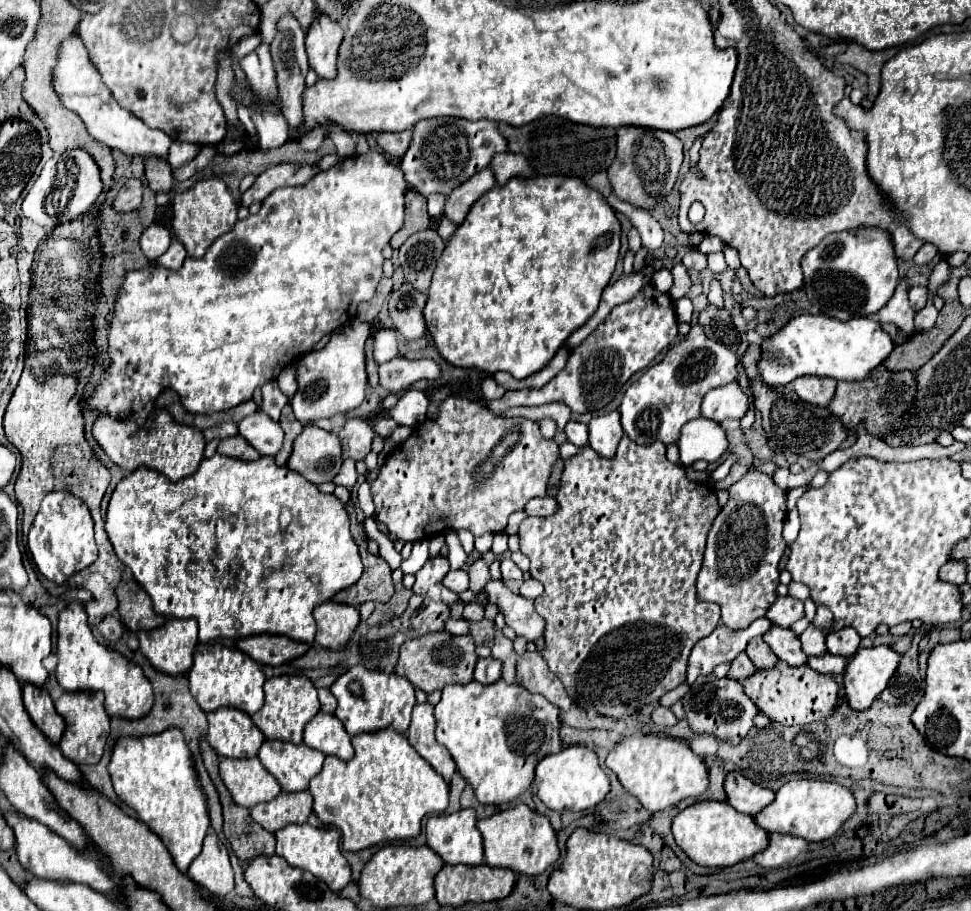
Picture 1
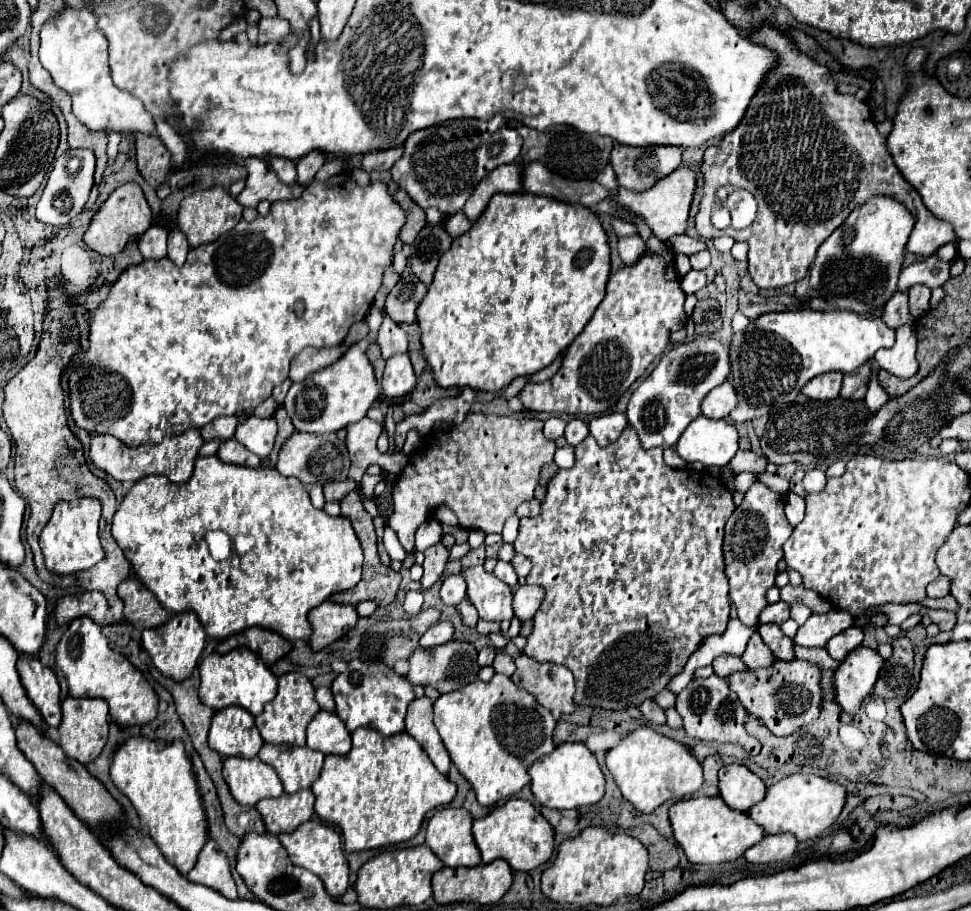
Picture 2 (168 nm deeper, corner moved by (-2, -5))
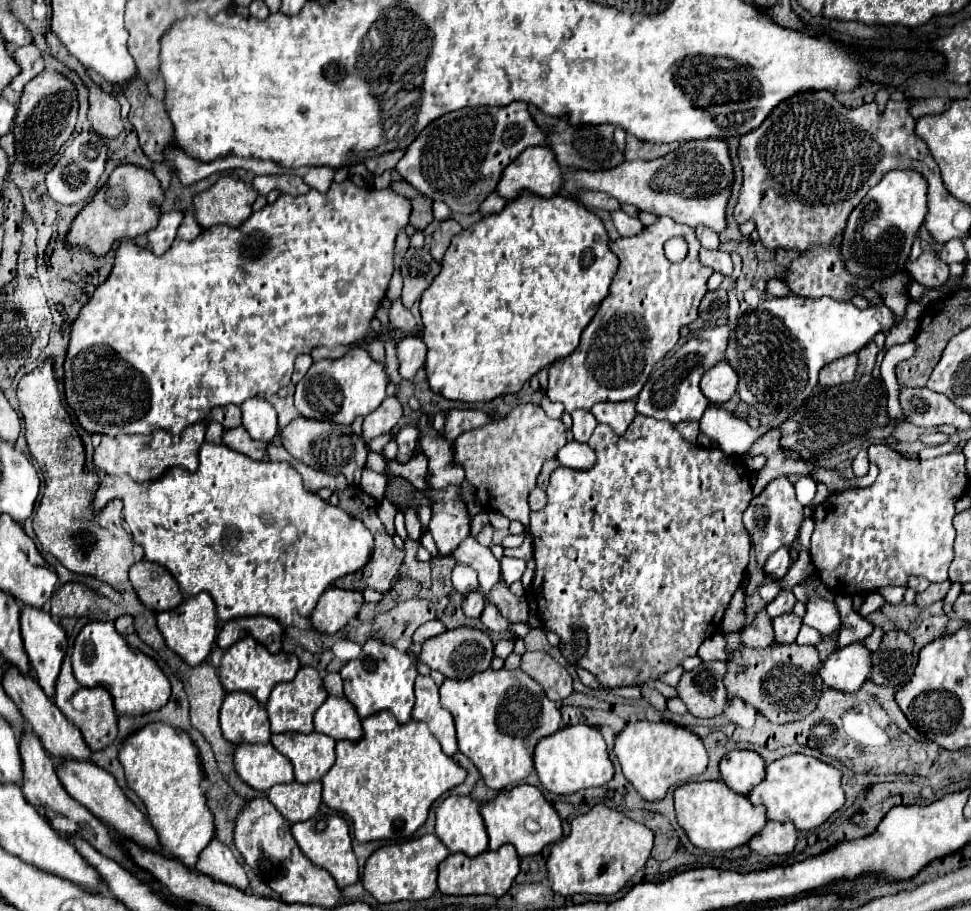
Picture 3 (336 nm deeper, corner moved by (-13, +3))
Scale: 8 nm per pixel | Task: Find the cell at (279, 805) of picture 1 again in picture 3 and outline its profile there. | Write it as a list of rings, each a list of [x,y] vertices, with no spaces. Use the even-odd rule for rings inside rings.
[[[322,782],[276,784],[268,792],[268,800],[290,824],[304,822],[320,808]]]

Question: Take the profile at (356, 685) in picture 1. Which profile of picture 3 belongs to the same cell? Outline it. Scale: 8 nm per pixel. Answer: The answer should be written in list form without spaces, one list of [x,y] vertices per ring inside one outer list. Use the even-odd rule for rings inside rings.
[[[368,640],[362,646],[360,656],[350,660],[340,670],[340,676],[344,680],[344,696],[352,702],[360,718],[372,716],[382,710],[392,712],[400,724],[406,724],[412,718],[414,680],[418,676],[418,670],[416,662],[406,652],[400,652],[394,646],[378,640]]]

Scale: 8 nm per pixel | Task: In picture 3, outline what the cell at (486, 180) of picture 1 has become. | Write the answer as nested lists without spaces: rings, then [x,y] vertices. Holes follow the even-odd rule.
[[[548,146],[526,148],[512,164],[502,172],[502,178],[496,186],[496,194],[514,200],[520,190],[530,190],[538,196],[554,196],[560,192],[562,170],[556,164]]]

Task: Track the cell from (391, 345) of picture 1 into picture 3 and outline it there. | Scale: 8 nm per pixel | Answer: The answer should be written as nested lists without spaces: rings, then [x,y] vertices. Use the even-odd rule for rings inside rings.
[[[394,300],[394,302],[392,302],[388,316],[390,316],[390,324],[392,324],[396,330],[406,332],[406,334],[412,334],[412,332],[414,332],[416,322],[414,322],[410,310],[406,310],[400,300]]]

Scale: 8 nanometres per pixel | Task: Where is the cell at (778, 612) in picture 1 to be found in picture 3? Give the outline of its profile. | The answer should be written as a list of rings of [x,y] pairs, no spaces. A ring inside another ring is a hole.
[[[782,590],[782,592],[780,592],[780,594],[766,606],[766,612],[768,612],[770,618],[776,618],[776,616],[780,616],[780,614],[788,614],[788,612],[792,612],[794,604],[796,604],[794,594],[792,594],[790,590]]]

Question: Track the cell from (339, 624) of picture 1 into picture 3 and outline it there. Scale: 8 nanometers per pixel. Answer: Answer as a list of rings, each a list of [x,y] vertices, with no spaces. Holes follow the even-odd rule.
[[[332,586],[320,596],[318,606],[314,608],[310,620],[318,632],[332,636],[338,630],[342,630],[348,624],[348,620],[356,618],[362,606],[364,606],[362,592],[340,590]]]

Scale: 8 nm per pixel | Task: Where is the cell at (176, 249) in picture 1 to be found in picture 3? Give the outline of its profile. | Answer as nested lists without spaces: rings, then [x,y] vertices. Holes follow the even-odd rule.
[[[186,212],[186,214],[184,214],[184,220],[182,220],[180,228],[178,228],[178,238],[190,242],[190,240],[194,240],[196,236],[200,236],[200,232],[202,232],[202,228],[196,224],[194,214],[192,214],[192,212]]]

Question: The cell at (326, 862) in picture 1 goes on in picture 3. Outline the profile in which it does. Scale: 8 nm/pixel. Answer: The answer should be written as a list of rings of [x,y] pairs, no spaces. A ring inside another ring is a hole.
[[[316,812],[312,818],[308,818],[306,822],[298,822],[292,826],[292,836],[298,842],[302,854],[314,862],[316,866],[328,870],[332,874],[332,878],[336,880],[338,888],[346,888],[354,882],[358,882],[360,872],[358,872],[358,862],[356,856],[352,852],[352,838],[350,838],[350,826],[348,822],[334,814],[334,812]]]

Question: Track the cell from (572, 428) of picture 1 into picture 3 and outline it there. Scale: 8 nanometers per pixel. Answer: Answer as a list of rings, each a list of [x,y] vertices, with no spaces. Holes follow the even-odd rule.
[[[576,410],[576,412],[572,412],[572,420],[574,420],[572,432],[574,432],[574,440],[576,442],[586,442],[592,436],[594,428],[598,426],[598,420],[588,410]]]

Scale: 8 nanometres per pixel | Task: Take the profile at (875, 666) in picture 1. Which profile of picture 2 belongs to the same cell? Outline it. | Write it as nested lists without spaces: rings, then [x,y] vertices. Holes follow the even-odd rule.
[[[865,646],[855,648],[849,656],[845,656],[845,660],[841,660],[837,670],[833,672],[831,686],[835,700],[845,712],[855,714],[863,698],[873,692],[881,664],[883,658],[875,650]]]

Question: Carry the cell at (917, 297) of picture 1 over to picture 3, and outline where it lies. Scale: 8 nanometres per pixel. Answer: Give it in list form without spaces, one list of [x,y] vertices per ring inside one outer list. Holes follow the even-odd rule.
[[[922,252],[916,262],[906,262],[906,270],[926,288],[938,288],[948,280],[948,266],[936,260],[936,252]]]

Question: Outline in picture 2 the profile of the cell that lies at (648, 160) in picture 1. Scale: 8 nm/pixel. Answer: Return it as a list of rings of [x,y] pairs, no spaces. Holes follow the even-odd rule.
[[[615,144],[611,152],[611,164],[615,168],[619,186],[641,192],[681,164],[681,148],[671,146],[631,148]]]

